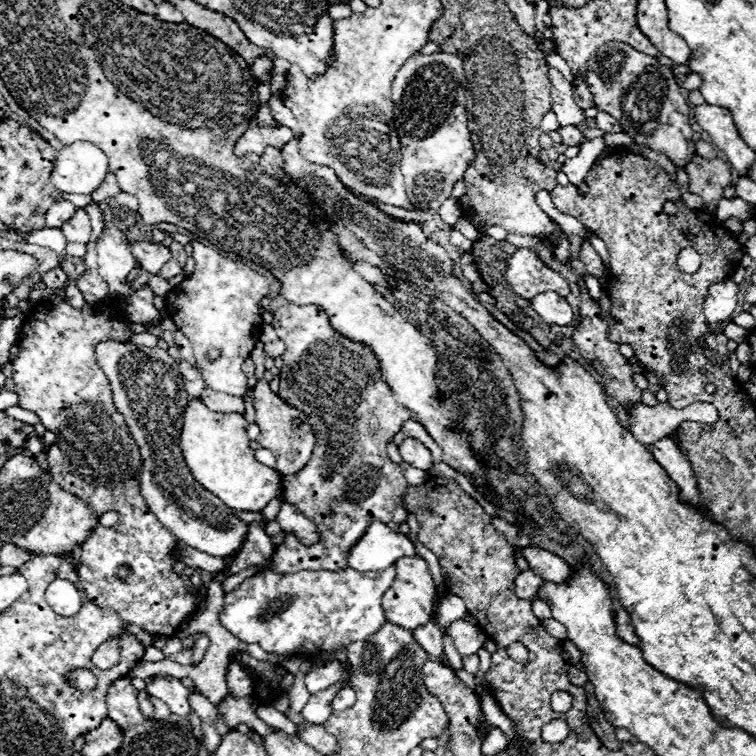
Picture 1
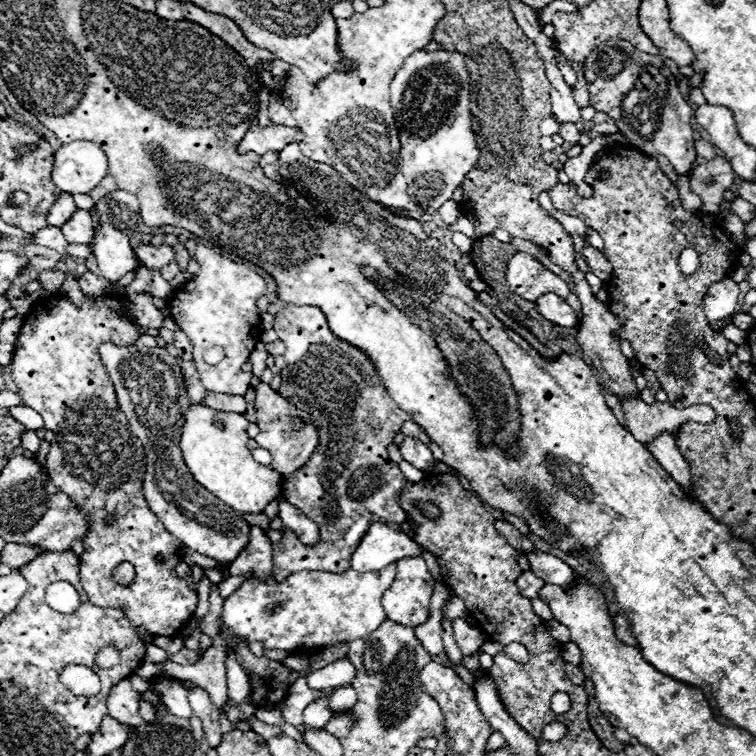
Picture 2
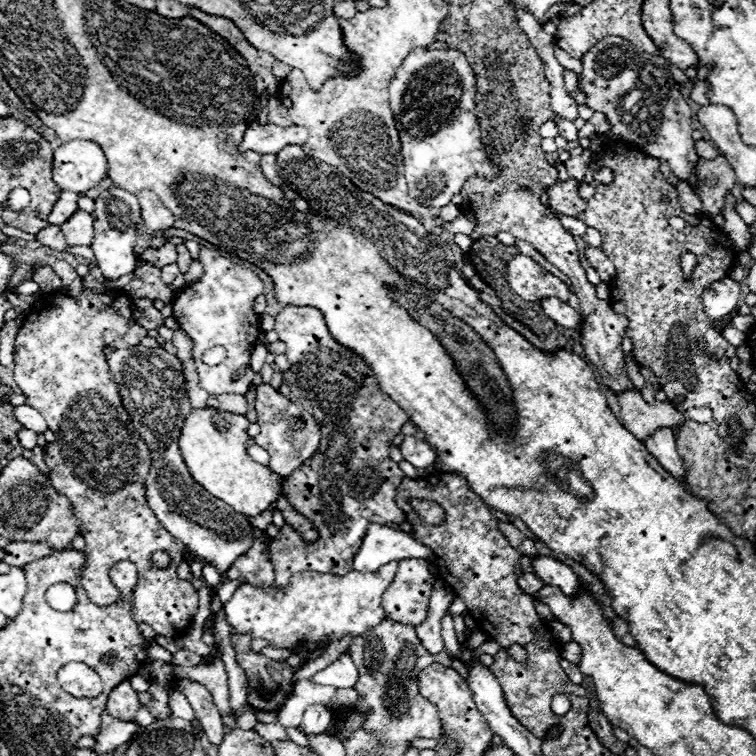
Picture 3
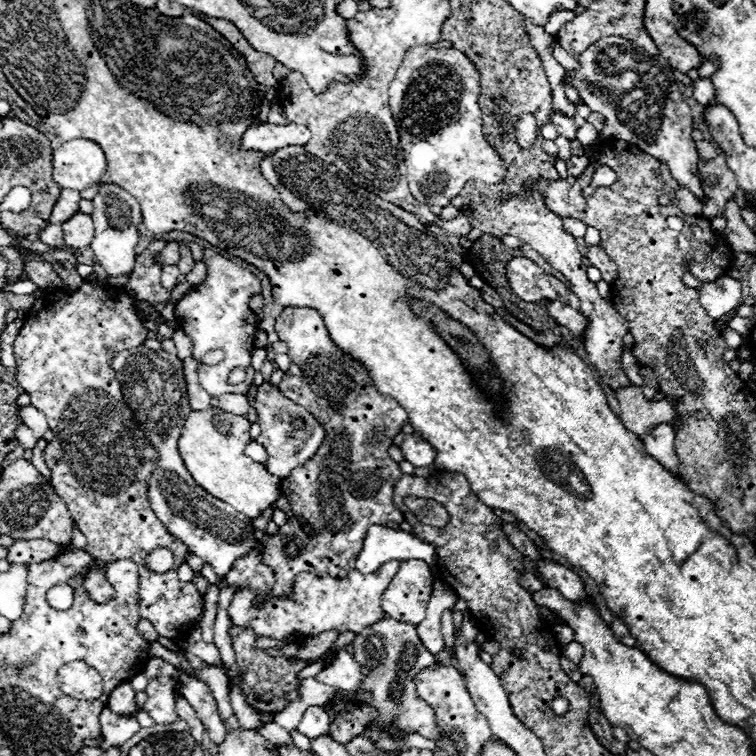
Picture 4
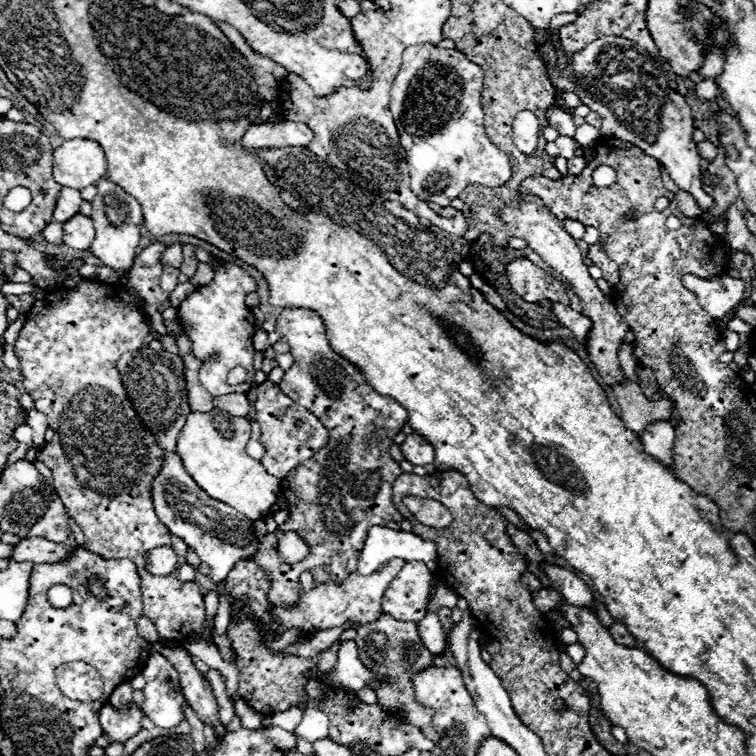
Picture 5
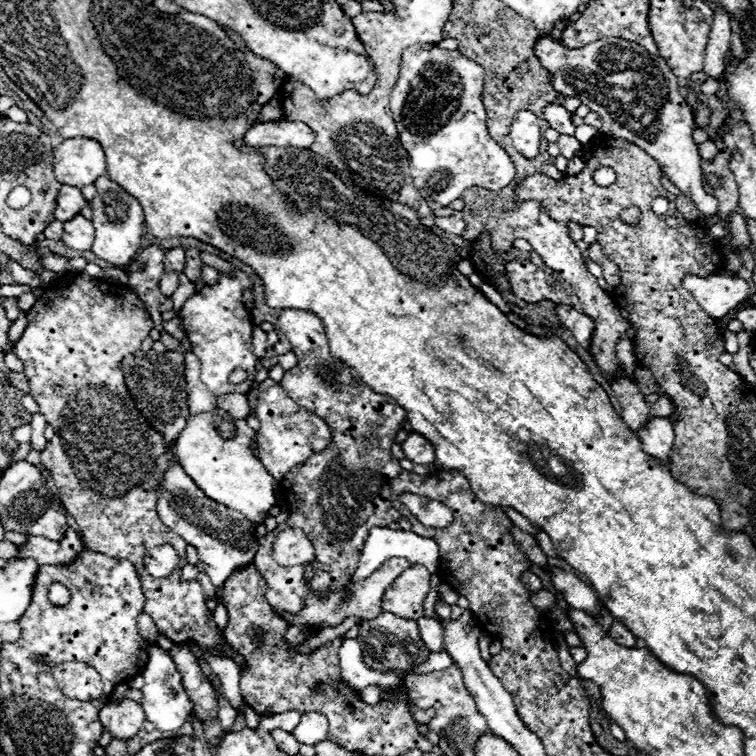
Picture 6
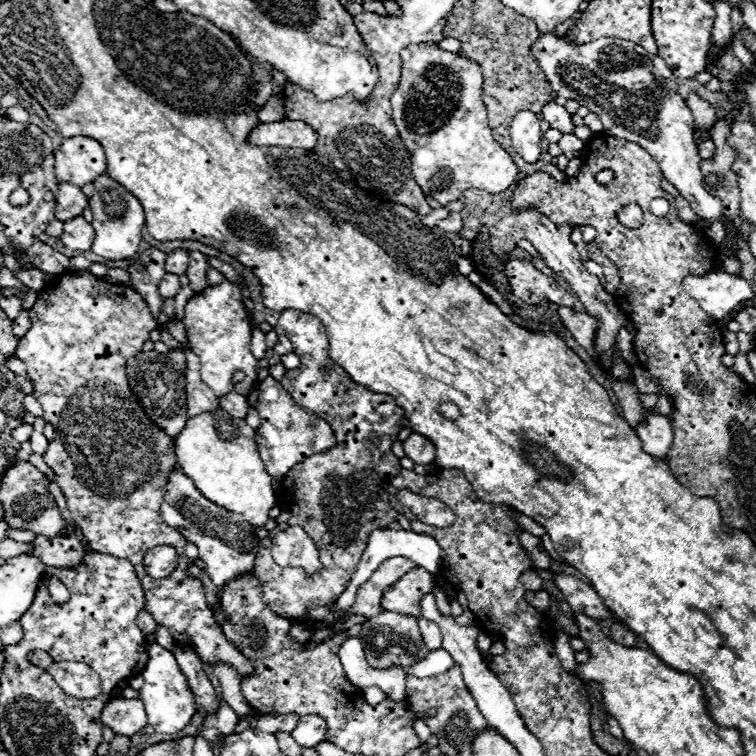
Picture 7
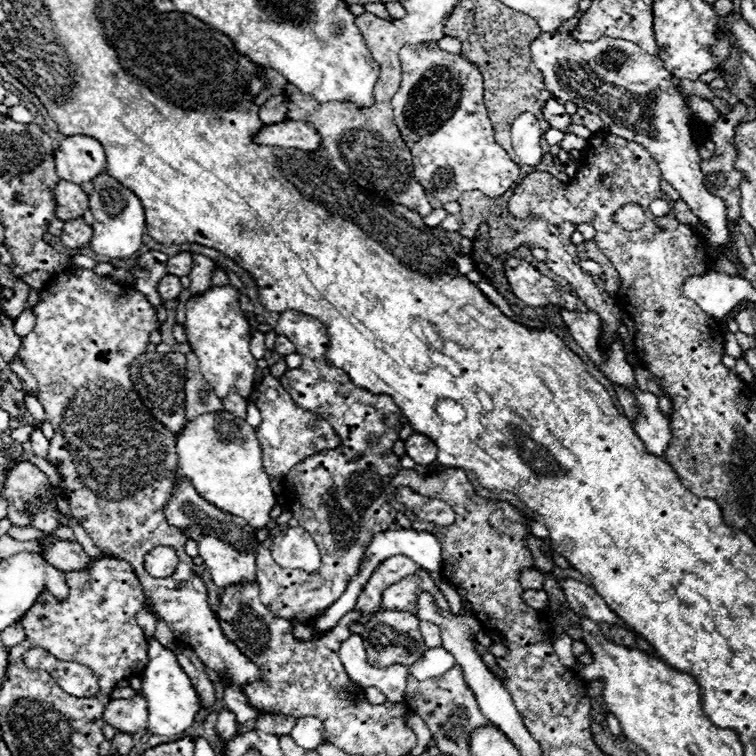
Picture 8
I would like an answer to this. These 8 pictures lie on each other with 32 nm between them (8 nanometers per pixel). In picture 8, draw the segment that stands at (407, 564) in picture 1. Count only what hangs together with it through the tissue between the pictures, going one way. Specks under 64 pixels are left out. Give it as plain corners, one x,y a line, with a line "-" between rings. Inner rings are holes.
423,569
402,578
400,582
384,590
382,608
384,610
404,610
404,612
416,614
416,596
421,592
434,594
436,588
429,574

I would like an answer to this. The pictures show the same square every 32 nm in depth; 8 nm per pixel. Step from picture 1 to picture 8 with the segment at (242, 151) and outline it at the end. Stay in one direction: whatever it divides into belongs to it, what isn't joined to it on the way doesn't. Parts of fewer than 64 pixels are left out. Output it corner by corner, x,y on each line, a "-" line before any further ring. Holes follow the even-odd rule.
284,120
278,124
264,124
252,138
260,146
280,146
280,148
300,148
300,150
318,150
320,134
308,122

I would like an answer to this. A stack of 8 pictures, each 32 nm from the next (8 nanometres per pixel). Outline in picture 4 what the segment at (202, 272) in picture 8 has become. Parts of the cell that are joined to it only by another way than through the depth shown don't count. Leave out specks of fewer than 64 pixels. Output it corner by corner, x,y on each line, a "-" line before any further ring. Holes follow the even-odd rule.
180,244
180,262
178,262
180,272
182,272
182,274
188,274
188,272
192,270
192,264
194,264
194,258
192,258
192,254
190,254
188,246

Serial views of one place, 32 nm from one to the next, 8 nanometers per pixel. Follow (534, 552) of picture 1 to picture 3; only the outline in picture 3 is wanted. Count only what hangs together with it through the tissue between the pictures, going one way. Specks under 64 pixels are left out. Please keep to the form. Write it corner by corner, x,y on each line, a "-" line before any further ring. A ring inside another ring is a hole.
538,554
536,558
530,558
530,560
532,560
536,576
540,576
546,584
558,586
568,596
576,594
580,582
578,582
578,576
572,572
570,566
558,562
552,556
542,556
542,554

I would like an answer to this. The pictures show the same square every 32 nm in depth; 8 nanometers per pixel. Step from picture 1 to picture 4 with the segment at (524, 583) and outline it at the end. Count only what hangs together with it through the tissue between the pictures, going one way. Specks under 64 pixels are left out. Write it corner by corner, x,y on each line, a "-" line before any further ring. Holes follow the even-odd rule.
524,572
524,574
520,576
520,586
522,586
524,590
528,590
530,594
534,594
534,592
538,592
538,590
544,586
544,582
542,582
538,576
534,576
534,574
530,574
530,572

